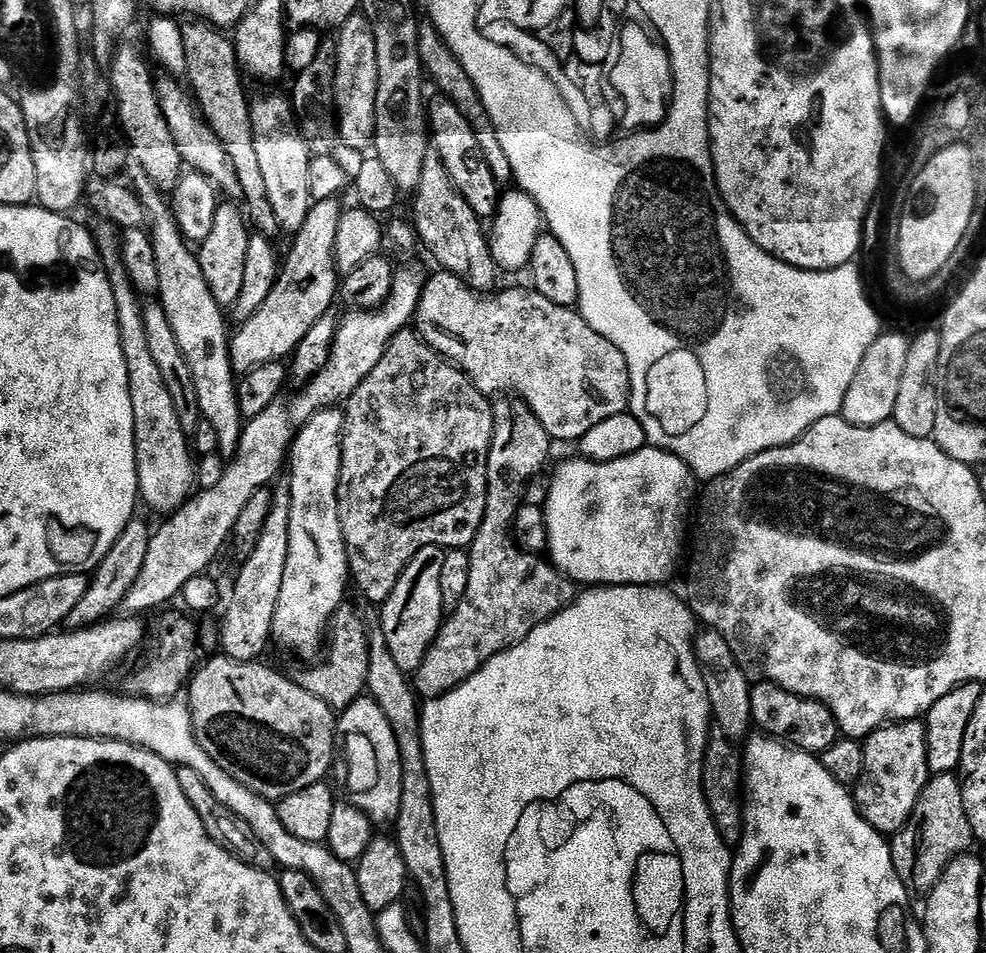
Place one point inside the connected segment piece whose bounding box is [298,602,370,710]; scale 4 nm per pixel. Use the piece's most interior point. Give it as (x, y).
(343, 679)

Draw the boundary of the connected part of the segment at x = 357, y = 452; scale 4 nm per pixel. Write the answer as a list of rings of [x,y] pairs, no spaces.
[[[403,330],[397,333],[395,337],[386,346],[385,356],[378,366],[370,374],[366,374],[365,380],[361,383],[352,396],[346,401],[346,407],[342,412],[342,435],[340,437],[340,445],[342,446],[342,466],[340,467],[340,481],[338,482],[338,510],[340,511],[340,521],[342,522],[342,534],[344,535],[344,543],[348,545],[348,571],[350,573],[351,583],[375,606],[383,605],[384,601],[390,598],[390,594],[394,590],[394,586],[398,582],[398,578],[406,570],[406,566],[414,558],[414,554],[418,554],[418,550],[422,550],[426,546],[434,546],[435,548],[450,549],[462,548],[467,549],[474,542],[474,538],[478,534],[478,526],[482,526],[482,518],[486,514],[486,470],[488,469],[488,455],[490,454],[490,442],[492,441],[492,431],[494,430],[494,418],[492,417],[492,404],[489,397],[483,392],[476,389],[471,380],[456,367],[455,364],[444,359],[436,349],[431,348],[424,343],[424,339],[420,337],[420,333],[415,330]]]

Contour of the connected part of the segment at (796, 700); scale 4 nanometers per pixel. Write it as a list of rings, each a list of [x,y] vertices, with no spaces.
[[[771,682],[752,684],[750,710],[753,725],[763,735],[779,740],[781,744],[789,748],[799,748],[802,752],[821,754],[836,743],[841,735],[834,714],[825,704],[788,692],[782,686]]]

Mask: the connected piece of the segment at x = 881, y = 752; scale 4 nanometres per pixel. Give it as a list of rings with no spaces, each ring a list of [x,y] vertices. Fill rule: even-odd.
[[[919,719],[885,724],[863,741],[864,769],[854,784],[860,817],[881,834],[895,834],[910,818],[924,787],[928,785],[928,729]]]

